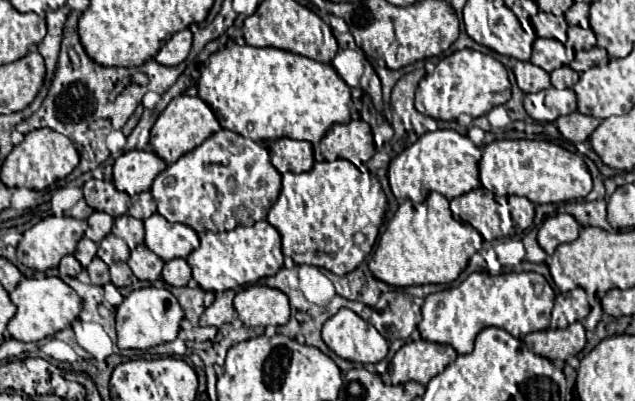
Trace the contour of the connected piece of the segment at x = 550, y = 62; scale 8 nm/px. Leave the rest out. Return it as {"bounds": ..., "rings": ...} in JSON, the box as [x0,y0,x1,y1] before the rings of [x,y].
{"bounds":[532,39,568,71],"rings":[[[536,39],[534,41],[534,49],[532,49],[532,59],[534,65],[542,67],[544,71],[554,71],[562,65],[568,65],[568,57],[566,57],[566,49],[560,41],[556,39]]]}

